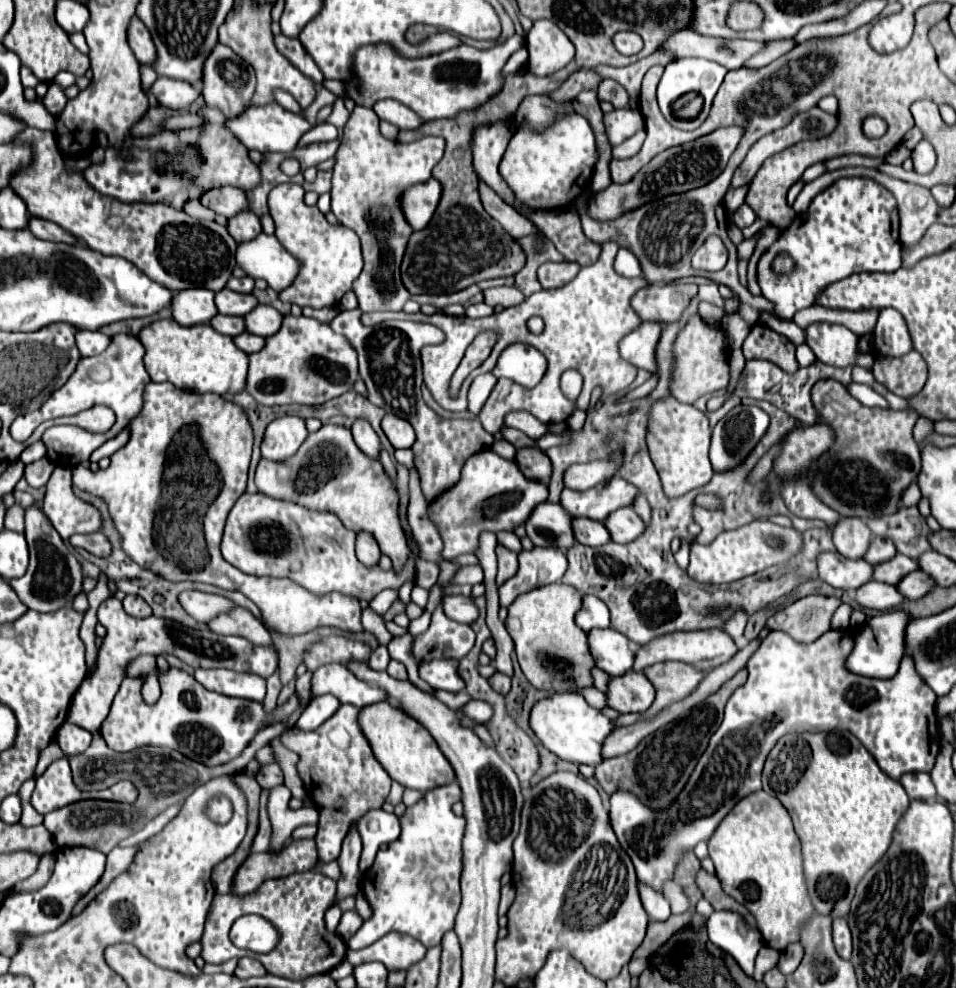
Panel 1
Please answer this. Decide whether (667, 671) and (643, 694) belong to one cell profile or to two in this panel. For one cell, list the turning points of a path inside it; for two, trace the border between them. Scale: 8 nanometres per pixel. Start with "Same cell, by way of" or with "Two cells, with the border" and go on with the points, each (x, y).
Two cells, with the border (620, 715), (643, 713), (653, 704), (655, 689), (643, 673)

